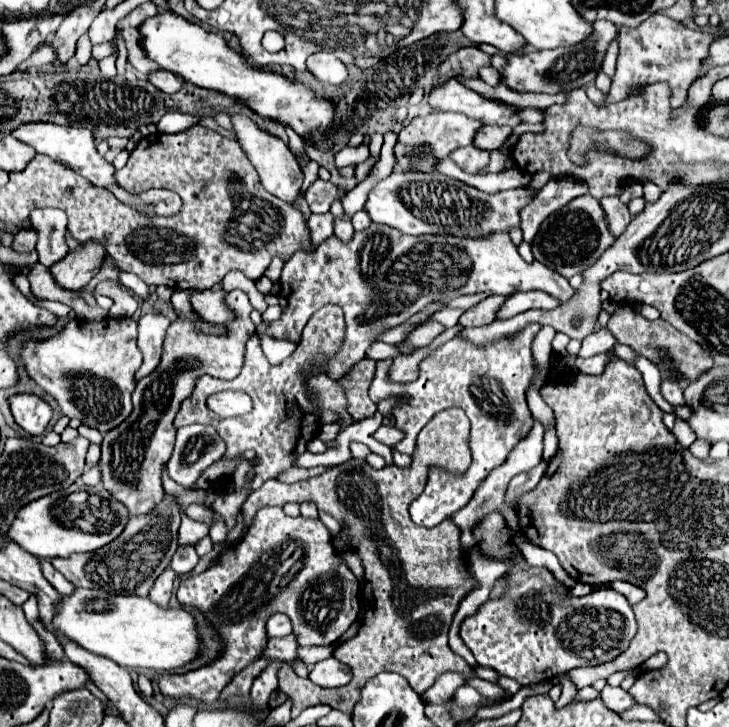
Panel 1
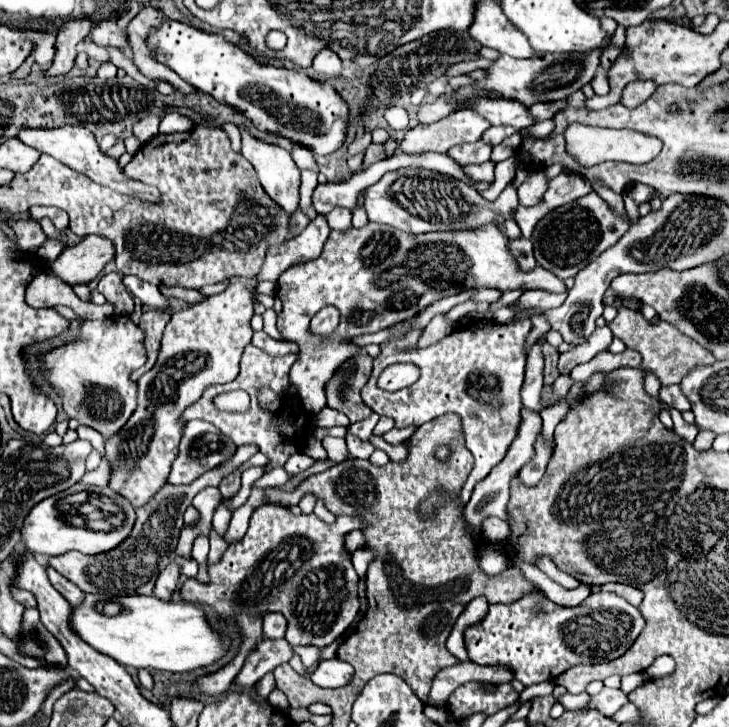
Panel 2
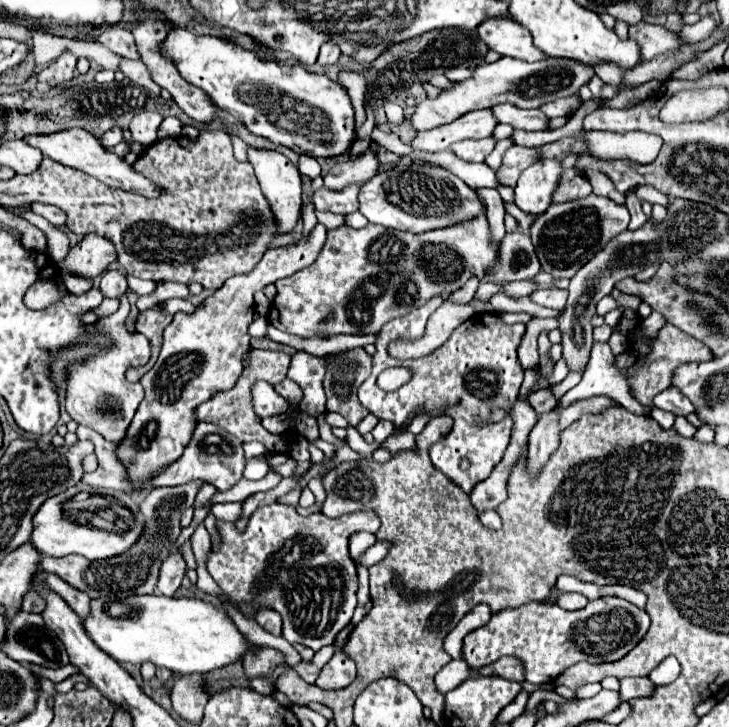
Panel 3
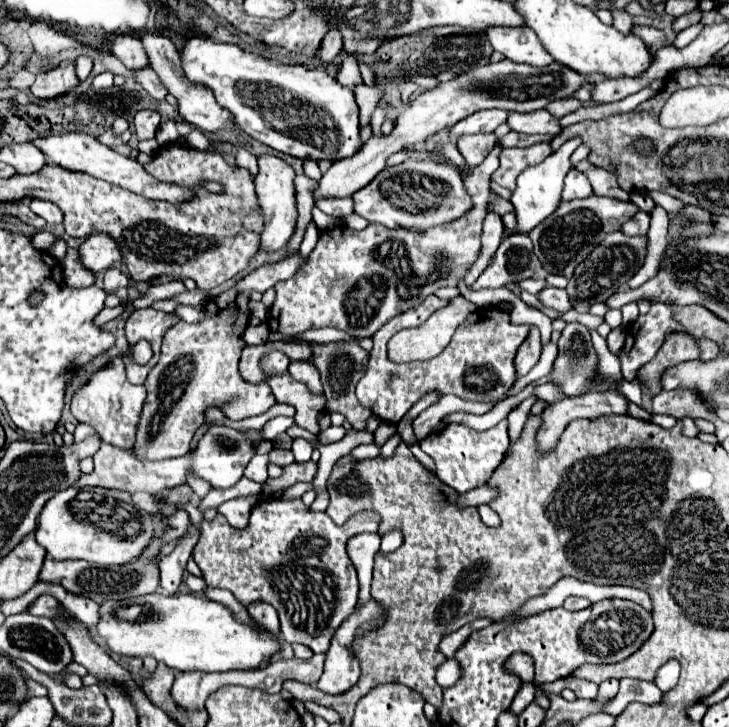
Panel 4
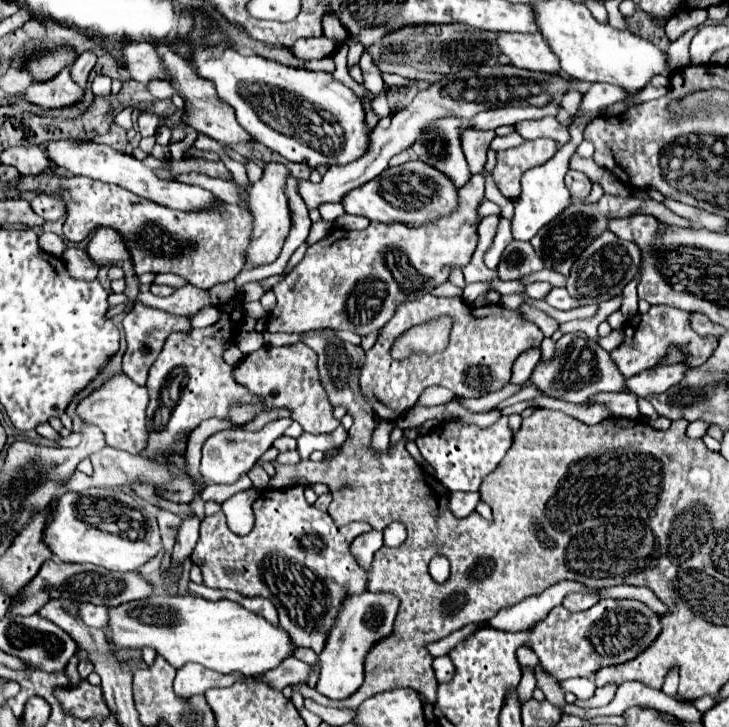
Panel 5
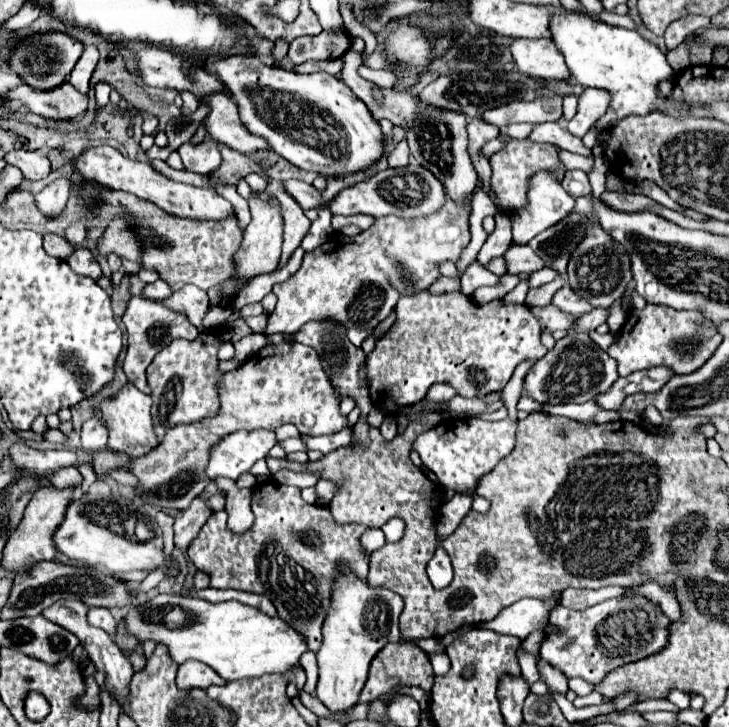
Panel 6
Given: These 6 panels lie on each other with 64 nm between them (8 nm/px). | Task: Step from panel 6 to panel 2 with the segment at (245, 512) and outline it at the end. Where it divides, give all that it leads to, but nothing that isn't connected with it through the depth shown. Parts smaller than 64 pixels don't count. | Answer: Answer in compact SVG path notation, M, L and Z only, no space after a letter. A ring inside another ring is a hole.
M220 504L220 506L216 508L216 512L214 512L214 522L212 522L214 530L216 530L218 534L224 534L224 532L228 530L230 518L232 518L232 512L230 512L224 504Z

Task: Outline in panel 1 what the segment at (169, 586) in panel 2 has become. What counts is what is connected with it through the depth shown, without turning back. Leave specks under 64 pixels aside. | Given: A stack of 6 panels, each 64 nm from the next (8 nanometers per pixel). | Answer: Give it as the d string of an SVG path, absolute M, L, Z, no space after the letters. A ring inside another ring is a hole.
M166 568L166 570L158 576L154 588L150 590L150 598L152 598L156 604L168 606L168 600L170 600L170 596L172 596L172 588L174 588L174 580L176 580L176 572L174 572L172 568Z

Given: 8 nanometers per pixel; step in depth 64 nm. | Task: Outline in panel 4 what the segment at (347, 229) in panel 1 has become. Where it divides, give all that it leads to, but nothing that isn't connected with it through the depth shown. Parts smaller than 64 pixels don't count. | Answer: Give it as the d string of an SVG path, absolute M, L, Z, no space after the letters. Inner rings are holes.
M316 206L312 208L312 220L314 220L314 224L316 224L320 230L330 230L330 228L334 228L334 226L338 224L338 220L336 220L336 218L326 216L326 214L324 214L324 212L320 212Z

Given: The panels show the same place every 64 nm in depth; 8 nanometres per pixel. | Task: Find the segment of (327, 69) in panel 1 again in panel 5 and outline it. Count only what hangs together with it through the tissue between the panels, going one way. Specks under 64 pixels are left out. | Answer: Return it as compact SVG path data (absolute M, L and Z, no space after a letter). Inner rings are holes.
M326 12L326 14L324 14L324 18L322 18L322 28L324 28L324 34L330 36L330 38L334 38L334 40L342 40L342 42L344 42L346 36L348 36L346 28L344 28L342 22L338 20L338 16L332 14L332 12Z

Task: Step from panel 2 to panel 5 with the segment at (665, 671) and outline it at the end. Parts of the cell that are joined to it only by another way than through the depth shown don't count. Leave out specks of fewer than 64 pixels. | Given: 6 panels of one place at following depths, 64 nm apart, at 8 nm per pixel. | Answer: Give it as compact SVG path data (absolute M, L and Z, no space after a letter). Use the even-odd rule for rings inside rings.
M670 672L670 676L666 676L666 682L664 682L662 692L664 692L666 696L678 700L678 698L676 698L676 694L678 694L678 674L676 674L676 672Z

